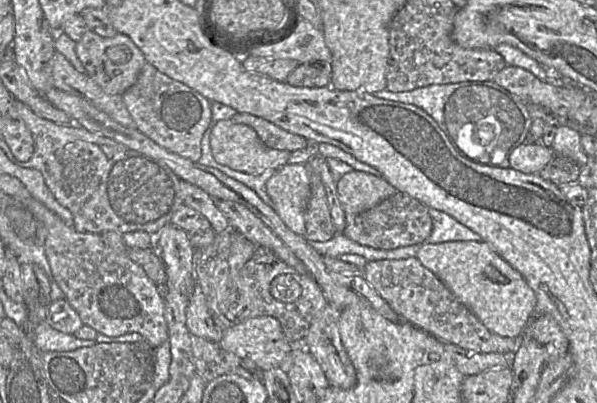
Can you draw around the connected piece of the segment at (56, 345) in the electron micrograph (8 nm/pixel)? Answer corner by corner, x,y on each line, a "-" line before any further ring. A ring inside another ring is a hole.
45,320
36,328
34,345
39,352
67,352
94,346
94,340
75,338
52,328

